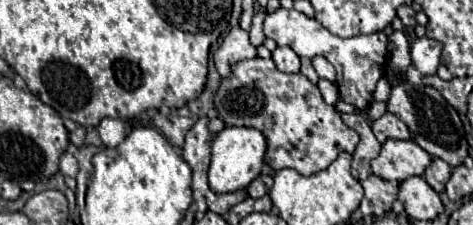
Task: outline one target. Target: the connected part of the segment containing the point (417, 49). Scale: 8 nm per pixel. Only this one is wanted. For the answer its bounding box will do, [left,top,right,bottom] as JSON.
[410,38,442,76]

